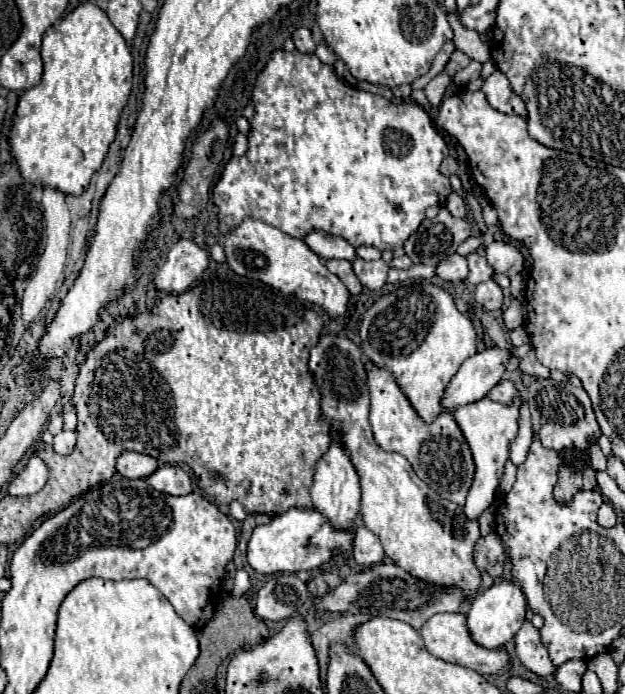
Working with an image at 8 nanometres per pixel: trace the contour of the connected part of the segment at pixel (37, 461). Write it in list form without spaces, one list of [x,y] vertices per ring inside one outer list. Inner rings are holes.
[[[31,456],[23,468],[23,474],[17,474],[9,486],[7,492],[13,492],[13,496],[29,496],[39,492],[49,478],[49,468],[39,456]]]

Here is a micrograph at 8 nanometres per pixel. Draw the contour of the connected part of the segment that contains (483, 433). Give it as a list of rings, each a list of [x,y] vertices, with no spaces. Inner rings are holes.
[[[519,396],[515,398],[513,406],[501,406],[489,398],[481,398],[473,404],[465,404],[455,408],[453,418],[459,424],[469,450],[473,454],[473,462],[475,462],[475,478],[473,484],[469,488],[467,494],[467,502],[463,506],[463,512],[469,520],[477,520],[485,508],[491,506],[495,490],[499,486],[499,480],[503,476],[503,466],[509,458],[509,444],[513,442],[513,438],[517,436],[517,414],[519,414]]]

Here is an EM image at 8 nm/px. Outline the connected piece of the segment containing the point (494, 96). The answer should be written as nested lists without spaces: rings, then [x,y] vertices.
[[[493,72],[485,86],[483,86],[485,94],[487,94],[487,100],[489,104],[495,108],[495,110],[501,110],[505,114],[519,114],[519,116],[527,116],[527,110],[525,110],[525,102],[519,94],[515,94],[511,88],[509,88],[509,80],[503,72]]]

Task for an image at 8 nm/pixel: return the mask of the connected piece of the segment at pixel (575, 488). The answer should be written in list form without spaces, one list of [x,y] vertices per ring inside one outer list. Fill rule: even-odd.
[[[567,448],[561,452],[559,482],[555,486],[557,504],[567,504],[583,486],[583,470],[589,466],[589,454],[585,450]]]

